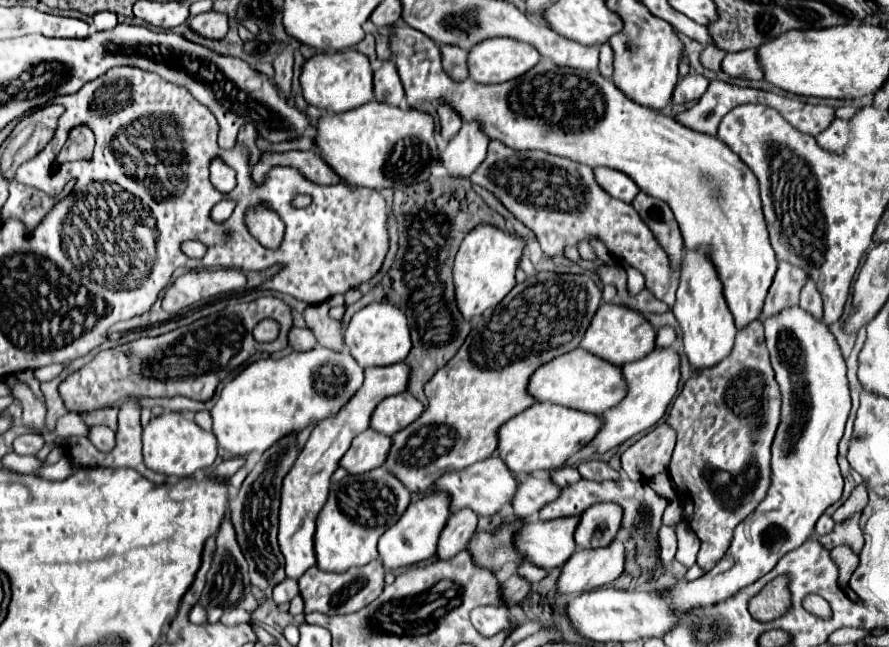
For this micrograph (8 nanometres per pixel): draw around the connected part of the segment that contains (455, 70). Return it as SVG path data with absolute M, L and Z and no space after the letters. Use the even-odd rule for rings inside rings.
M440 45L442 51L442 61L444 61L444 71L448 71L448 75L452 79L466 79L468 77L468 53L460 47L448 47L448 45Z

